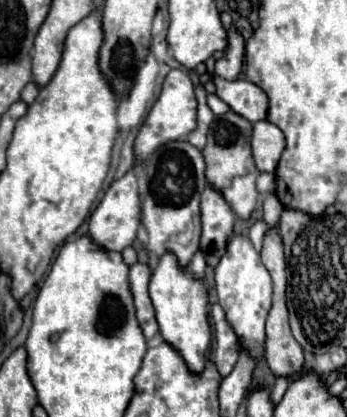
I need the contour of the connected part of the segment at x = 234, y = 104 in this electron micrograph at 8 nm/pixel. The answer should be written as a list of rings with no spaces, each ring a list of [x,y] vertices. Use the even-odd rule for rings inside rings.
[[[214,77],[216,95],[230,105],[230,109],[242,117],[246,117],[250,123],[262,121],[268,115],[268,95],[248,79],[234,79],[226,81],[220,77]]]

